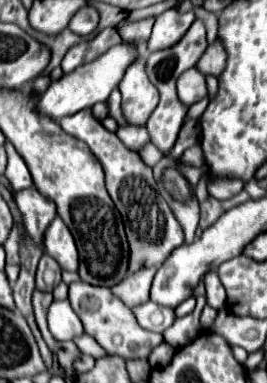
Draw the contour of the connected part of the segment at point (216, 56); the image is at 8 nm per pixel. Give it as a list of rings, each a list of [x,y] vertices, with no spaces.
[[[216,40],[216,42],[204,52],[204,56],[199,59],[196,68],[205,75],[213,75],[218,78],[223,72],[227,62],[226,52],[223,49],[224,46],[220,46],[218,40]]]

